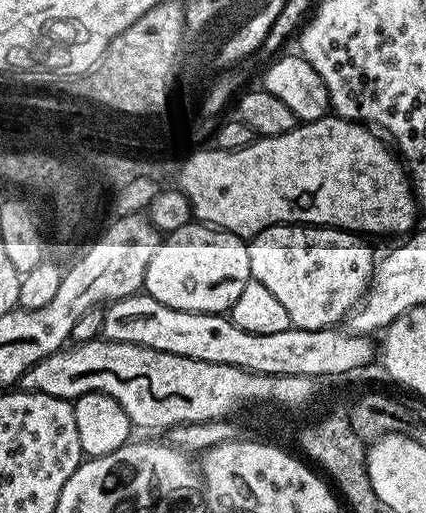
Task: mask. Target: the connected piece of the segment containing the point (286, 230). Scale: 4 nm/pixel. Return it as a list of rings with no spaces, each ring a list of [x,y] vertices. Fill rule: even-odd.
[[[280,223],[262,229],[247,241],[249,271],[254,280],[261,282],[277,295],[277,299],[289,311],[292,326],[297,329],[330,329],[338,326],[362,298],[376,264],[366,240],[356,234],[334,227],[324,227],[319,233],[299,233],[298,223]],[[299,257],[311,257],[311,263],[302,265]]]

